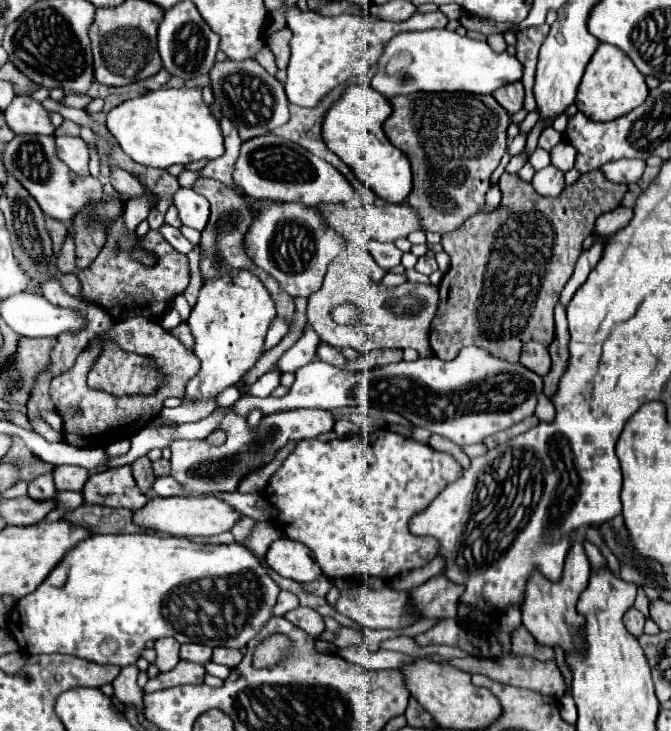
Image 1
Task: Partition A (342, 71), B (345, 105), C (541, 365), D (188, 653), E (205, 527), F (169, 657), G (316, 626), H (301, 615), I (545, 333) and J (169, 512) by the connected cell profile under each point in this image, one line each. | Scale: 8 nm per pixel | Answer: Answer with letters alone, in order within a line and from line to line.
A
B
C
D
E J
F
G H
I

